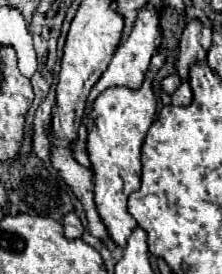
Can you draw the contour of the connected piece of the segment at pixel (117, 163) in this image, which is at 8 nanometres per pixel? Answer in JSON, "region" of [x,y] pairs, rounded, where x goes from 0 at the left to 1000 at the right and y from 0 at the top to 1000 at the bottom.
{"region":[[[725,175],[680,215],[671,285],[653,285],[635,328],[581,328],[554,314],[482,321],[419,365],[419,401],[392,431],[392,562],[419,613],[419,672],[428,672],[428,752],[437,774],[482,825],[500,876],[527,898],[563,898],[599,832],[617,825],[608,796],[572,781],[572,723],[635,672],[635,526],[653,489],[698,431],[707,365],[680,321],[680,292],[761,212],[770,182]]]}

